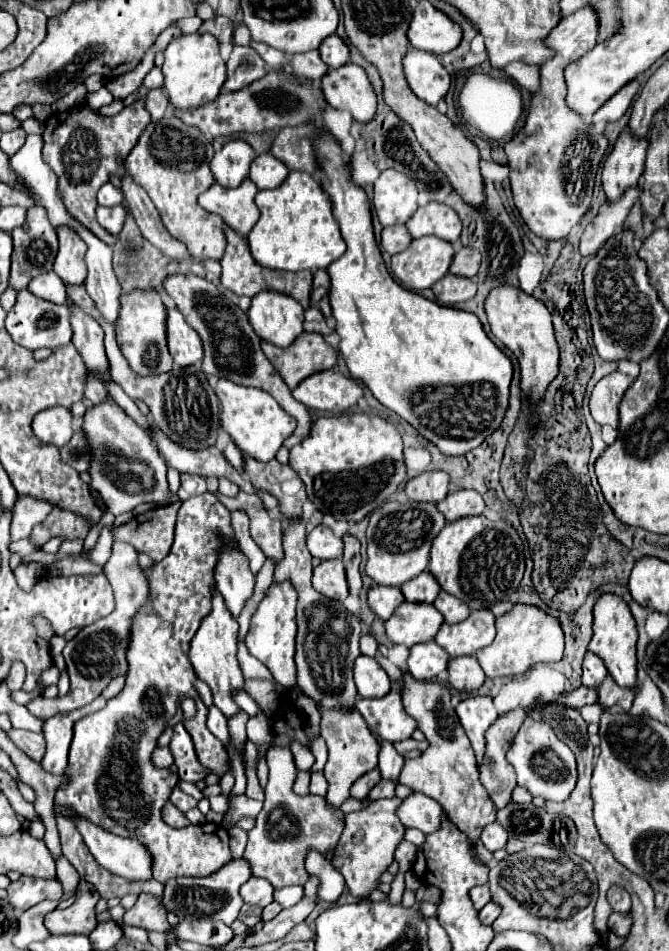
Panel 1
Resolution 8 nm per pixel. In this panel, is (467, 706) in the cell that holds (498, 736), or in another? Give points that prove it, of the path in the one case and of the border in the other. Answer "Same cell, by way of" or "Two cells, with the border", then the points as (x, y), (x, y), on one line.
Two cells, with the border (479, 763), (483, 762), (486, 751), (485, 733), (500, 717), (500, 714)

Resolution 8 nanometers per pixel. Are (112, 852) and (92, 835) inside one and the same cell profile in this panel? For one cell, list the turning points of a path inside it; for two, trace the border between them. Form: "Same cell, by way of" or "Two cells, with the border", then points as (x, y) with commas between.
Same cell, by way of (96, 849)

